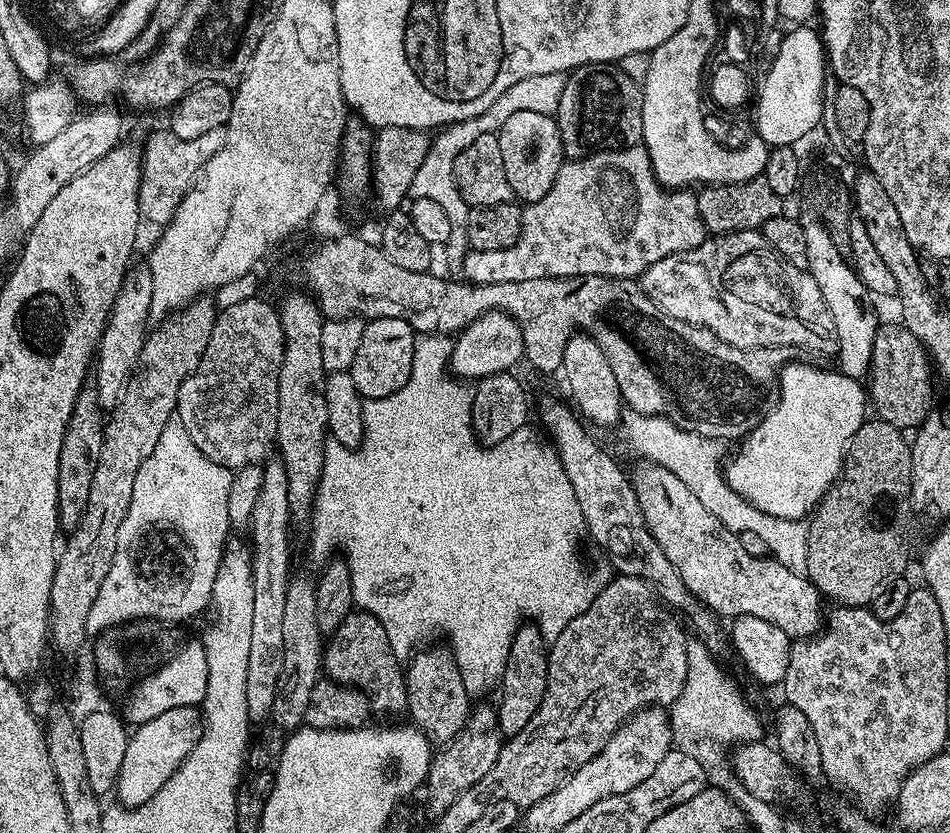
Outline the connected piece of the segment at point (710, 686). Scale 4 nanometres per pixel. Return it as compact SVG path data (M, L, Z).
M689 643L686 686L670 706L675 747L705 766L722 763L728 747L727 752L733 746L754 743L764 736L759 714L740 697L739 690L724 677L712 656L715 655L703 643Z

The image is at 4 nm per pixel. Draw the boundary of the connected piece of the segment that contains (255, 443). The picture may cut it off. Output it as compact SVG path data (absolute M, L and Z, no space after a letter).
M255 299L218 312L202 362L182 382L175 415L182 418L190 442L218 466L229 470L268 460L276 441L278 370L284 337L256 336Z

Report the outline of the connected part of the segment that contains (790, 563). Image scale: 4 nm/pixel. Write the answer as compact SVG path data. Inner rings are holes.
M634 411L623 417L623 428L625 442L640 458L649 464L666 466L670 474L678 474L678 479L696 495L702 506L706 506L706 510L710 510L710 514L714 514L714 518L718 518L718 522L722 522L722 526L737 534L742 531L756 533L762 538L762 545L768 548L771 559L786 566L793 574L808 575L808 549L804 546L808 541L808 524L804 520L774 518L733 492L722 475L721 441L707 440L705 436L682 430L664 416L643 416Z

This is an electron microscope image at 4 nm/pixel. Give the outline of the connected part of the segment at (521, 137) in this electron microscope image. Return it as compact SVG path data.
M522 110L519 114L504 116L502 122L504 125L498 128L502 166L506 166L506 182L510 182L513 197L525 205L546 198L546 190L554 186L558 170L566 163L555 119L546 114L534 114L534 110Z

